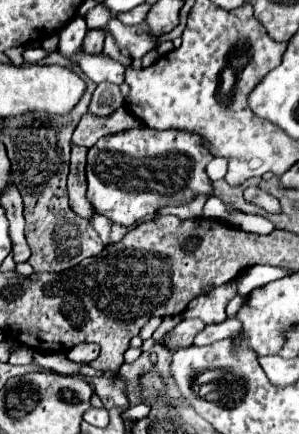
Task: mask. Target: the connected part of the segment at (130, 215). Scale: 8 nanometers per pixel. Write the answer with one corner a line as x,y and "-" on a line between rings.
132,128
108,134
88,148
86,196
98,214
128,228
164,206
182,206
196,196
212,196
214,186
206,174
206,164
212,158
198,134
184,130

